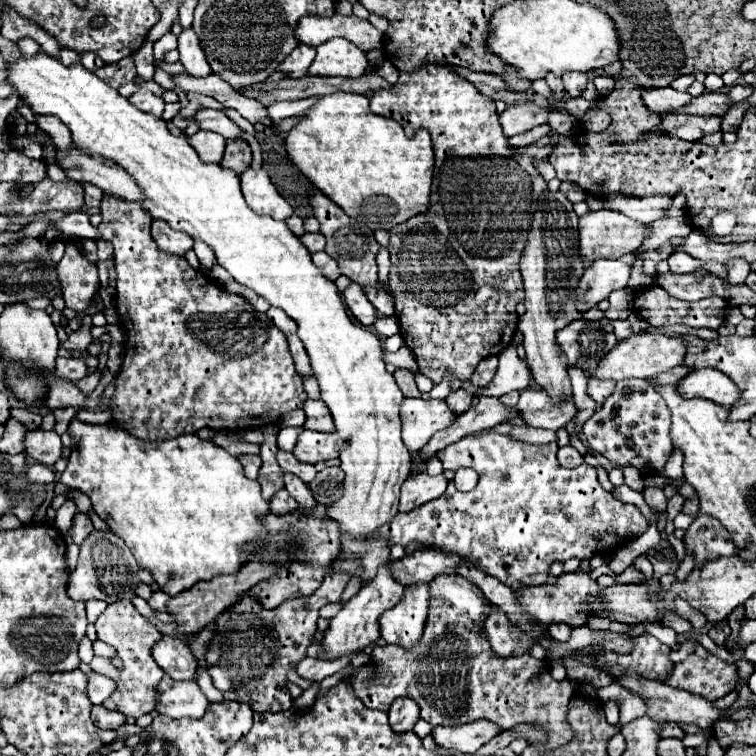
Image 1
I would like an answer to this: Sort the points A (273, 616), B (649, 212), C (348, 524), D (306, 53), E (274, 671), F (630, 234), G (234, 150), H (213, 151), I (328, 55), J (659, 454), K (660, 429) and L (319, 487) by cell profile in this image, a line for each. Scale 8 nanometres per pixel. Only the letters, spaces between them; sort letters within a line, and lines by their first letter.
A E
B
C
D
F
G
H
I
J K
L

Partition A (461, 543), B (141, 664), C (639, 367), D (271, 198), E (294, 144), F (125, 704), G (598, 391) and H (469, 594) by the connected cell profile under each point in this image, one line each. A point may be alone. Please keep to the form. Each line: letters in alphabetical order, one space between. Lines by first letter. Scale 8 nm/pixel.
A
B F
C
D
E
G
H

